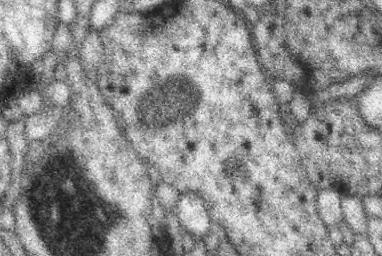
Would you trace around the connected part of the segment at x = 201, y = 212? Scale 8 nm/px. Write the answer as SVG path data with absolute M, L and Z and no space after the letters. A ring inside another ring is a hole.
M195 193L179 196L177 203L177 220L182 232L187 232L195 240L209 239L210 218L203 201Z

